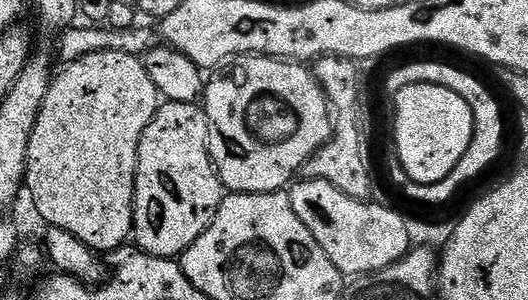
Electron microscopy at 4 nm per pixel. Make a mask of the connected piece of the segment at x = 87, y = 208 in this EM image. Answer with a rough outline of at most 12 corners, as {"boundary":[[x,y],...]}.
{"boundary":[[92,52],[53,75],[24,186],[95,252],[134,229],[146,63]]}

